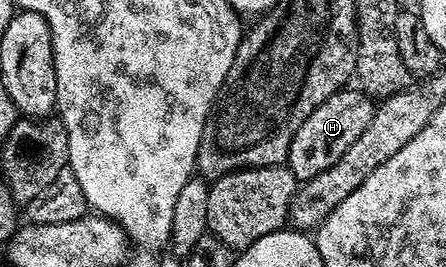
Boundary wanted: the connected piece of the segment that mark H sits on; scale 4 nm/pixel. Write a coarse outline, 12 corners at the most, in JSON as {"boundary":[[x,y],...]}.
{"boundary":[[340,89],[293,133],[285,165],[296,180],[337,165],[376,108]]}

